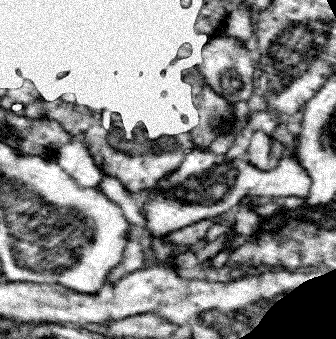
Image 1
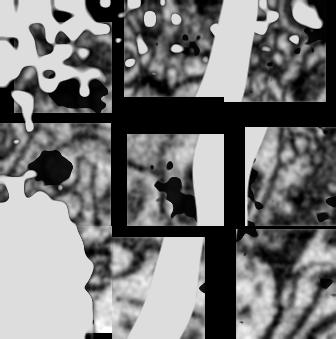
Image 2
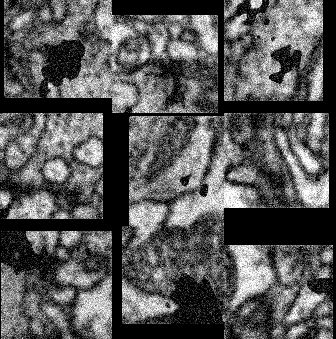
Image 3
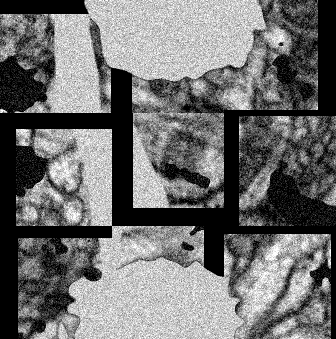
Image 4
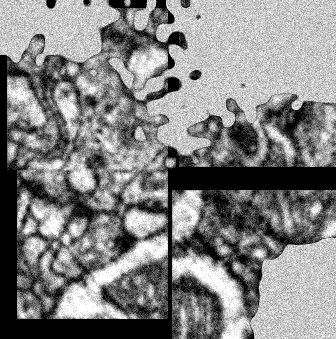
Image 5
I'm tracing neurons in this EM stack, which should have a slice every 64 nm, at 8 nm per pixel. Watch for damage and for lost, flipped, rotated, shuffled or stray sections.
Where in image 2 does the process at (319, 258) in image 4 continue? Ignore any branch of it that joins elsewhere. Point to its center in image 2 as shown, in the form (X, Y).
(331, 300)

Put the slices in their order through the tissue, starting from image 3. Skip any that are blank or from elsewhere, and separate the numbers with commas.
3, 5, 1, 4, 2

